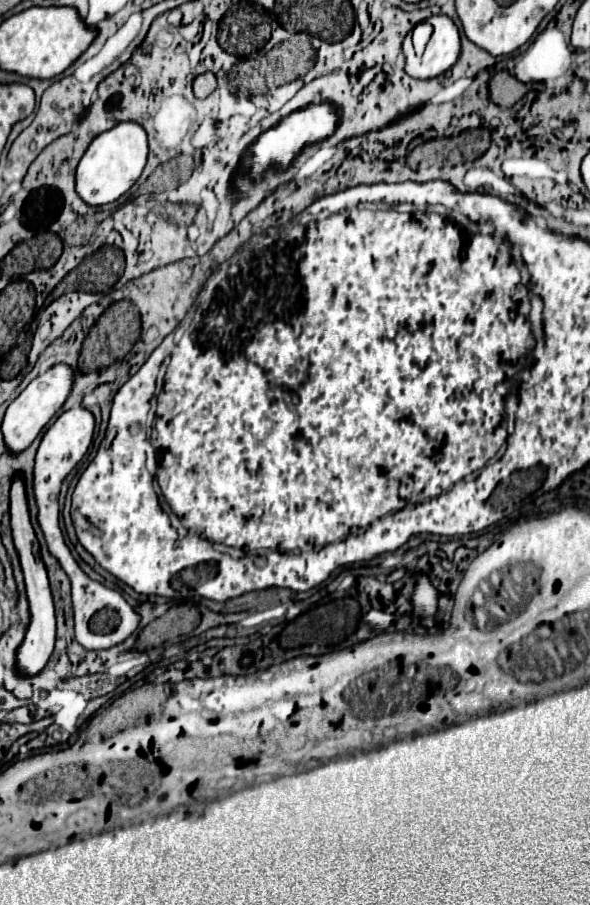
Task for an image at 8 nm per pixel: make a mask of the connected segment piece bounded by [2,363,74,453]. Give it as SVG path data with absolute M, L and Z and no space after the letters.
M58 363L46 371L42 371L8 407L4 423L2 423L2 435L6 441L6 447L12 453L24 451L42 431L42 427L56 415L56 411L64 405L68 395L72 393L72 383L74 383L74 367L66 363Z

